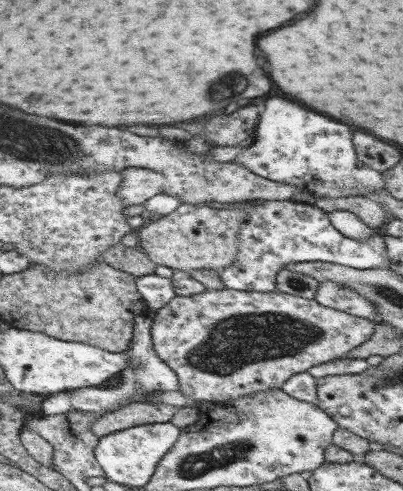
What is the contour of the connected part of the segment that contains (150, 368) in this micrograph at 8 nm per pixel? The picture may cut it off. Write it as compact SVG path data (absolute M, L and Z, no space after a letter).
M149 306L145 309L146 313L134 318L134 338L131 341L128 353L131 357L131 364L123 369L120 376L113 382L108 382L102 386L83 387L62 393L51 395L42 403L44 415L55 416L56 414L70 413L71 411L98 412L105 414L111 411L112 406L122 404L126 400L144 400L142 396L163 392L164 390L179 391L180 383L175 369L156 351L154 347L154 322L156 321L157 311Z

